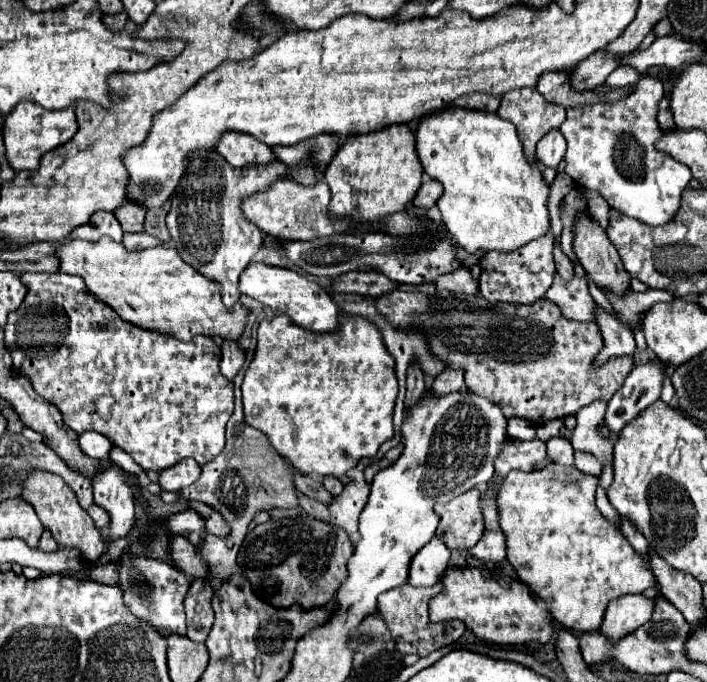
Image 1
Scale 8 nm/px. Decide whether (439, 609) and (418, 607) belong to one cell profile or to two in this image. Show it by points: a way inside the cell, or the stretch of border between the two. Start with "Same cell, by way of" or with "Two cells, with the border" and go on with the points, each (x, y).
Two cells, with the border (439, 583), (443, 586), (443, 589), (436, 597), (432, 597), (432, 600), (428, 603), (429, 620), (435, 624), (458, 620), (467, 627), (467, 631)

